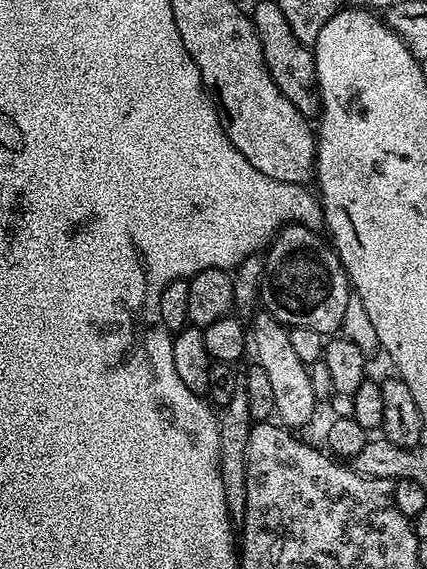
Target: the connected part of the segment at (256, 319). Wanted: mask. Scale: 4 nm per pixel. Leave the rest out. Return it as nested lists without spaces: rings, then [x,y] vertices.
[[[257,312],[252,315],[251,321],[251,350],[257,353],[256,365],[267,372],[275,395],[275,414],[280,425],[286,428],[305,426],[313,418],[317,410],[319,399],[311,384],[310,367],[303,360],[299,360],[291,345],[290,327],[285,326],[275,316],[268,312]]]

